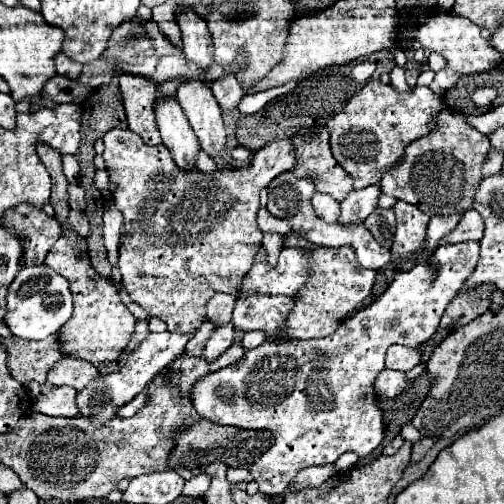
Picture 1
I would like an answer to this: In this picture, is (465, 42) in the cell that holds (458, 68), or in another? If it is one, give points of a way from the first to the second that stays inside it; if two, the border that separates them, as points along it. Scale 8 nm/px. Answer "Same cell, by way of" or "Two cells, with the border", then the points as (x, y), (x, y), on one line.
Same cell, by way of (460, 55)

